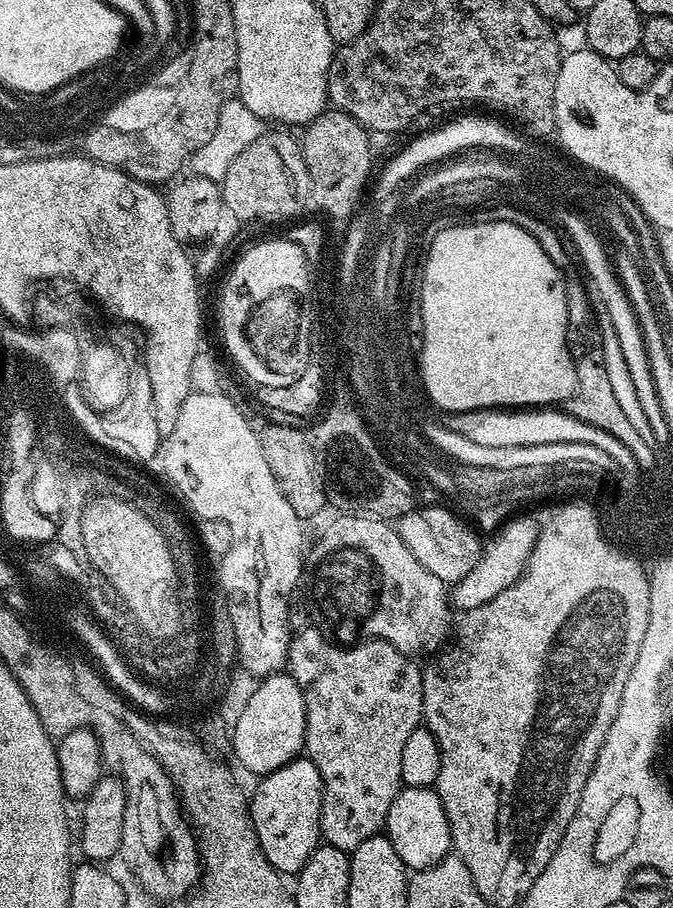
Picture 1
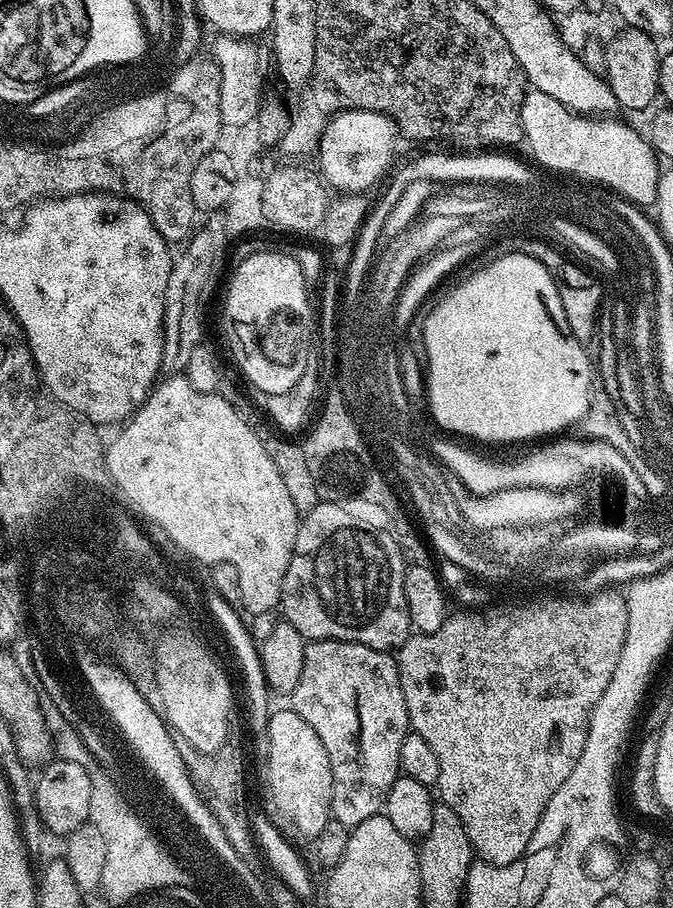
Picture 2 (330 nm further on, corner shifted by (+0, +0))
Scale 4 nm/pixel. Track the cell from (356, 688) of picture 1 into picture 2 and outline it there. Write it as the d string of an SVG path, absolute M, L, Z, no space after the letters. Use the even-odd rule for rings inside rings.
M309 640L304 645L304 657L302 658L302 678L298 678L298 686L290 693L290 707L303 718L322 738L322 747L326 750L326 758L330 758L330 770L332 771L332 819L342 822L349 830L356 828L366 818L374 818L384 811L384 803L390 794L390 786L402 774L400 771L400 759L402 758L402 742L407 738L410 725L406 714L406 698L402 698L402 682L398 674L396 658L392 652L379 652L370 646L362 646L354 642L342 642L341 640Z

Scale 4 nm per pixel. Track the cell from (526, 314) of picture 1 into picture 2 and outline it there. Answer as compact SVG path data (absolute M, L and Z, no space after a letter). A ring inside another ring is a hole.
M515 252L508 255L508 259L498 257L491 259L485 268L477 267L468 280L461 279L456 289L433 306L433 320L427 320L428 342L426 352L429 355L426 389L428 407L431 408L433 419L441 428L445 428L457 437L469 436L472 440L485 440L488 444L516 444L519 440L539 441L542 438L552 438L563 428L571 424L579 425L584 415L593 407L592 404L592 372L594 376L593 361L588 359L588 348L574 338L570 330L570 322L566 322L566 310L562 310L562 300L554 290L554 281L546 266L542 262L530 260L524 254L517 256Z

